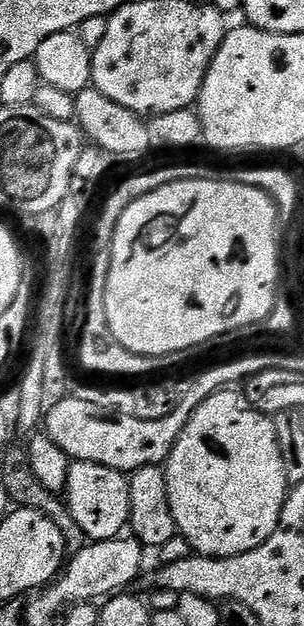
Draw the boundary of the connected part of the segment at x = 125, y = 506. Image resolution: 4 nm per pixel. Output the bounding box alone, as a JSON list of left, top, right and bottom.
[65,461,129,541]

